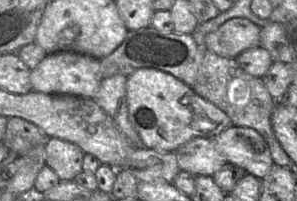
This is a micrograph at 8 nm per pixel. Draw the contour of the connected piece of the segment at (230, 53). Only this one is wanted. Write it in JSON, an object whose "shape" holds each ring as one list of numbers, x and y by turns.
{"shape":[[231,18,216,31,207,34,204,38,203,46,221,57,236,58,244,50,253,46,260,46,260,30,260,26,248,19]]}

